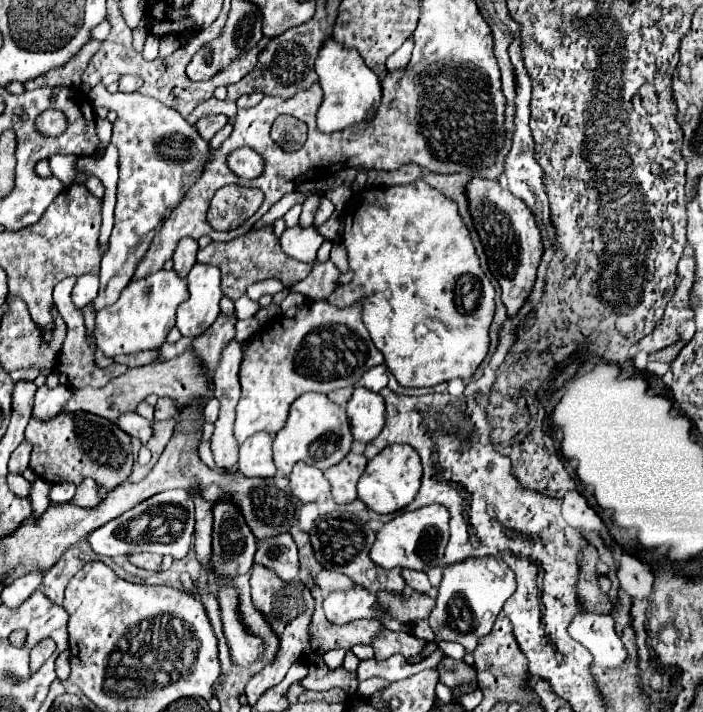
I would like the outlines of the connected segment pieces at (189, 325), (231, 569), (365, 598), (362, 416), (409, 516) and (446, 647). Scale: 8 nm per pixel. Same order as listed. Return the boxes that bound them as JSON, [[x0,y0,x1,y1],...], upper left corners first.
[[177,262,223,338],[213,498,257,578],[323,586,375,626],[347,386,385,444],[371,504,449,572],[438,642,466,660]]

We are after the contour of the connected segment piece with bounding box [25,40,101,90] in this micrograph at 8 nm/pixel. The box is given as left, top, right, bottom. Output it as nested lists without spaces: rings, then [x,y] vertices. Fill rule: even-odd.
[[[91,40],[87,44],[87,50],[77,54],[77,58],[73,62],[69,62],[69,66],[63,66],[61,70],[53,70],[53,72],[45,74],[43,78],[29,80],[25,84],[25,88],[33,90],[33,88],[41,88],[41,86],[69,86],[69,88],[81,86],[81,76],[83,76],[87,64],[91,62],[91,58],[95,56],[95,52],[99,48],[101,48],[101,42],[99,40]]]

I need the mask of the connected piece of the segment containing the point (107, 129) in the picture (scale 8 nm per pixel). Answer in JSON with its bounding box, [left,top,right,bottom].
[97,118,111,146]

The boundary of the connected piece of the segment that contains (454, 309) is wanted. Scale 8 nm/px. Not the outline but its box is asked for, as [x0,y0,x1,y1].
[333,180,495,388]

